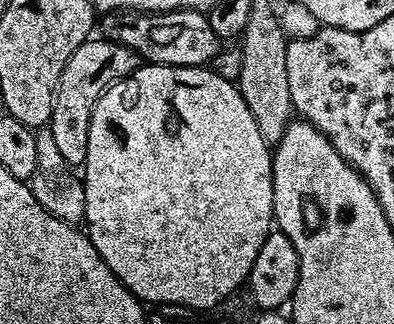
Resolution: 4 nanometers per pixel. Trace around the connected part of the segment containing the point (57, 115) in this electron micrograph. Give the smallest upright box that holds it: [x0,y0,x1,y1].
[50,37,141,169]

